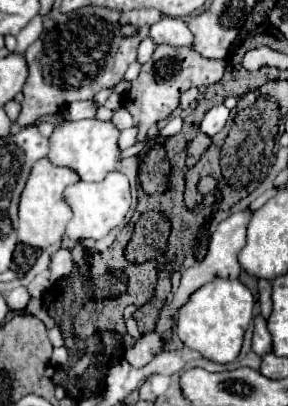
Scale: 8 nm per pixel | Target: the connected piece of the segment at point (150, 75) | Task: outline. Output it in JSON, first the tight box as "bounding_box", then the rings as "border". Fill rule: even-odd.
{"bounding_box":[122,45,226,141],"border":[[[158,45],[152,59],[142,65],[140,75],[132,81],[132,89],[122,95],[122,105],[132,113],[134,125],[138,127],[138,141],[146,139],[152,125],[166,119],[180,101],[180,95],[190,87],[208,87],[222,79],[226,69],[224,59],[206,59],[198,55],[192,47],[172,47]]]}

